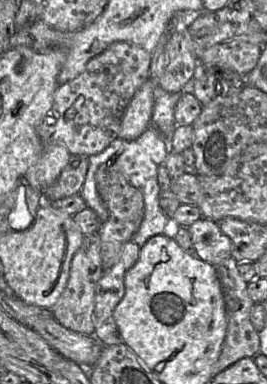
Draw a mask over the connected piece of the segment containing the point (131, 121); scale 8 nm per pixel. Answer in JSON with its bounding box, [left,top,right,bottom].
[119,80,155,141]

